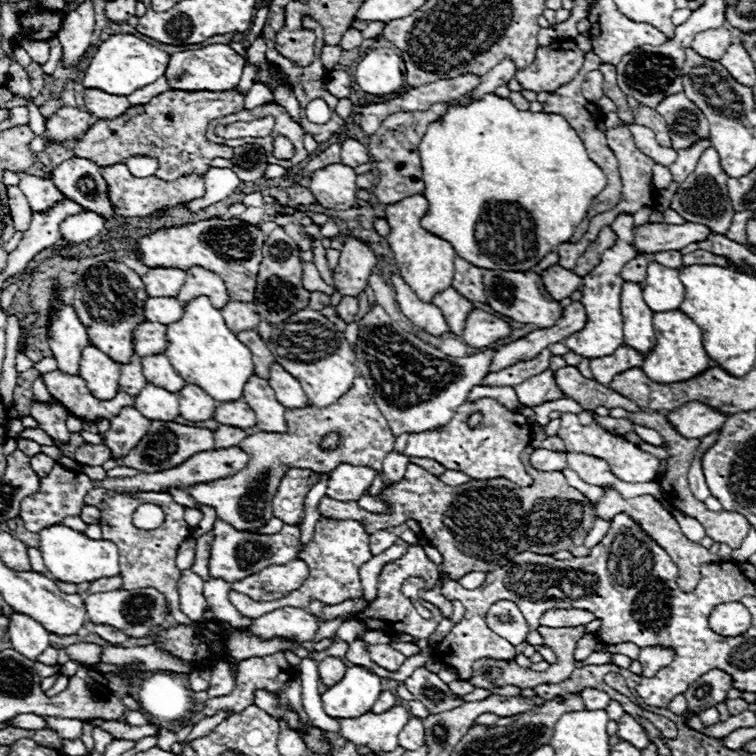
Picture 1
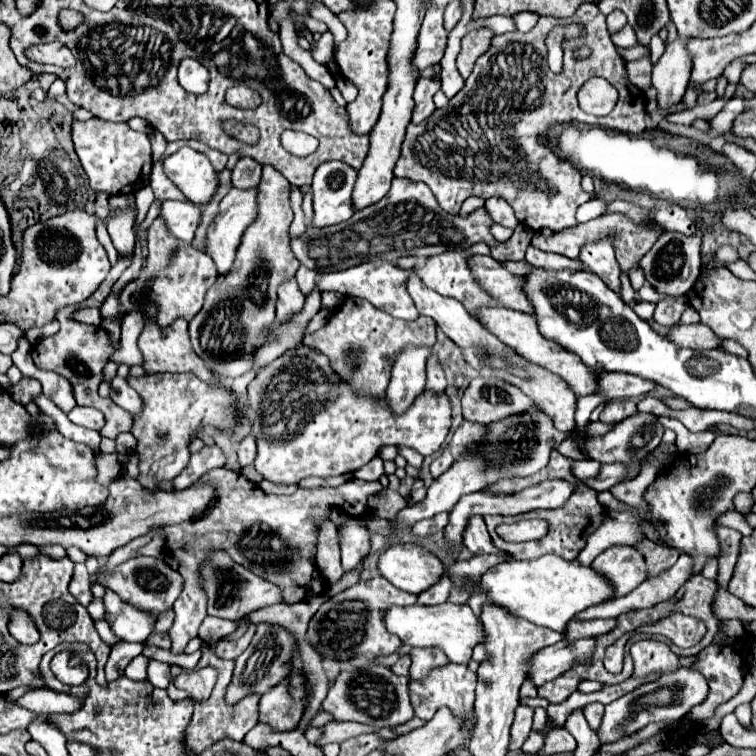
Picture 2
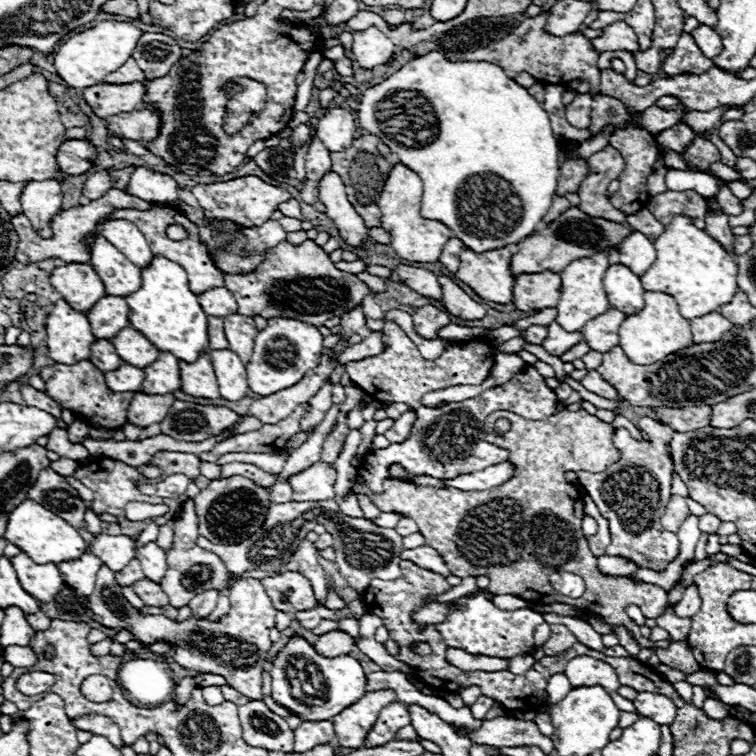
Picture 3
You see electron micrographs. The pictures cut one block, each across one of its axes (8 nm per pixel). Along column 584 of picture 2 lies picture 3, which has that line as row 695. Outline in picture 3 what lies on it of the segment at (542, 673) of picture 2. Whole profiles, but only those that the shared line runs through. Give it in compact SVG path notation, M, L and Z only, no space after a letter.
M640 692L638 698L634 700L638 716L656 720L656 724L672 724L676 716L676 706L668 696L662 694L652 694L652 692Z

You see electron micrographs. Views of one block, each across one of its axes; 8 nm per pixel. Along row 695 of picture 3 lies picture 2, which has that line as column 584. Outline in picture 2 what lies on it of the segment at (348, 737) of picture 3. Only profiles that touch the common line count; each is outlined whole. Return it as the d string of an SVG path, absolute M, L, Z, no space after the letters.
M480 308L478 310L478 322L492 332L500 342L508 344L510 348L514 348L520 356L524 356L528 362L538 364L542 368L546 368L548 372L560 376L570 388L572 392L576 392L576 396L586 396L596 392L596 380L594 380L594 370L588 370L586 364L582 364L582 360L578 360L578 356L572 356L570 352L566 352L564 348L558 348L556 344L550 344L550 340L544 340L542 334L538 332L538 326L534 324L534 318L530 314L524 312L516 312L510 308Z

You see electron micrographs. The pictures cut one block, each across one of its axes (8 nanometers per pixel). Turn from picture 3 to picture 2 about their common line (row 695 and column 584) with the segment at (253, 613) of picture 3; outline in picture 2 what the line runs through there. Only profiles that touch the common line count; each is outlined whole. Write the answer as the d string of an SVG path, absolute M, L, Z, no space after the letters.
M604 236L592 242L586 242L580 248L580 260L598 274L612 290L620 288L620 268L614 252L614 238Z

